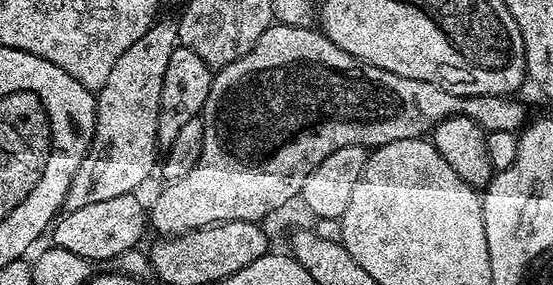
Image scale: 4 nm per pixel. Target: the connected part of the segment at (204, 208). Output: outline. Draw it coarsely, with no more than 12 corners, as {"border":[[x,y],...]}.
{"border":[[272,23],[212,76],[197,167],[149,205],[163,237],[262,222],[346,145],[446,117],[462,97]]}

